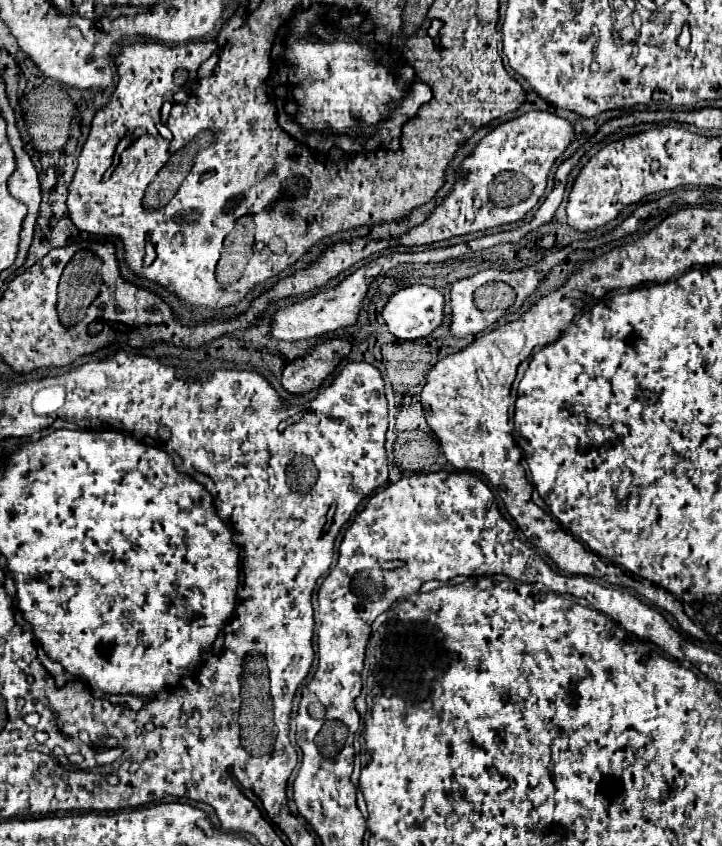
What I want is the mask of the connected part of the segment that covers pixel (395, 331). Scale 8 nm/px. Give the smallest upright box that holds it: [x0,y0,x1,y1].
[382,285,444,339]

